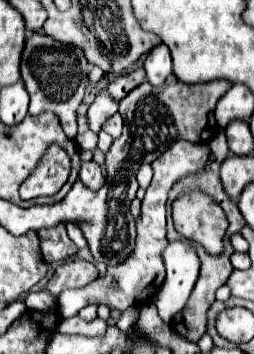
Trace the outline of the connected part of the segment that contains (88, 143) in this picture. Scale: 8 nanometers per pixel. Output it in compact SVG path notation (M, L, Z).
M87 130L85 134L77 134L75 144L77 144L81 150L95 150L95 148L97 148L97 134L91 132L91 130Z

